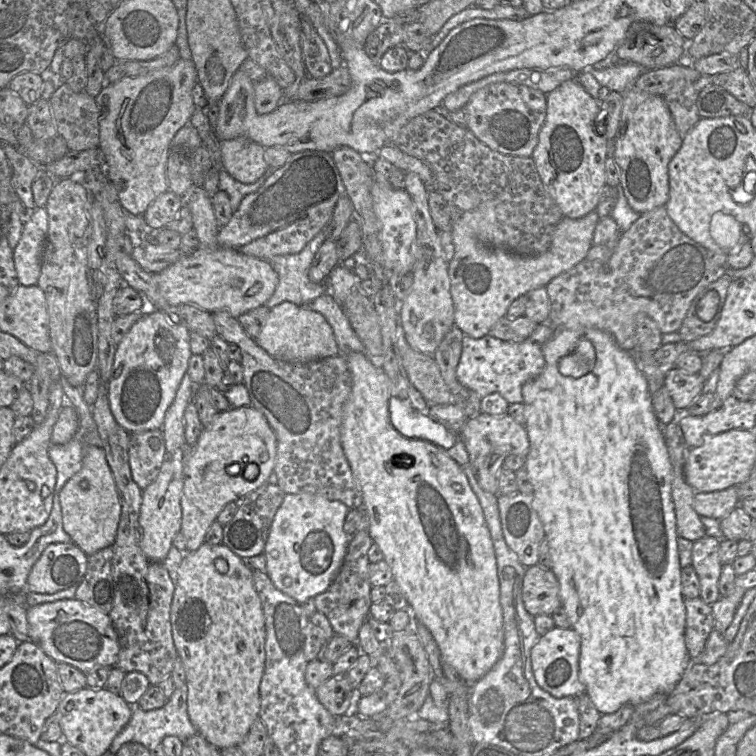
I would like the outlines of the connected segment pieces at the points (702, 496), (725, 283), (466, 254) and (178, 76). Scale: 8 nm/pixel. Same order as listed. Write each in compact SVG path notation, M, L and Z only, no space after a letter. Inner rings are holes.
M737 486L712 492L695 493L693 507L702 517L722 520L740 504Z
M727 274L707 285L692 301L678 334L690 342L710 334L720 318L728 287L733 279Z
M596 210L579 219L571 219L564 216L554 230L548 251L539 256L523 256L511 251L486 246L476 238L465 223L453 223L452 237L455 253L454 257L449 261L448 275L455 310L455 326L464 335L475 339L488 335L492 327L502 317L506 316L507 310L513 301L532 290L546 287L552 279L570 270L586 258L590 248L593 246L594 231L599 220L600 217Z
M180 58L169 67L106 84L95 98L101 111L99 150L108 179L117 187L124 211L143 215L148 206L169 190L167 161L175 134L197 109L192 90L198 82L193 60Z

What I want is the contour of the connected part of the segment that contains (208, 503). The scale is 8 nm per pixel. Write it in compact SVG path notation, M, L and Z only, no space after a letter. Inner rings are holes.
M186 373L176 396L168 408L162 432L166 443L166 455L176 449L183 451L184 487L181 495L181 532L186 539L187 552L196 551L205 541L212 523L224 507L240 500L268 482L274 472L277 439L265 416L252 406L241 406L219 411L211 424L204 427L197 443L190 447L185 438L184 414L194 399L196 384Z

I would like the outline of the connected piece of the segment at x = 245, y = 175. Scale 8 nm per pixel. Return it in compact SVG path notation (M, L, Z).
M246 137L221 140L221 168L235 180L250 184L260 179L268 169L265 147Z

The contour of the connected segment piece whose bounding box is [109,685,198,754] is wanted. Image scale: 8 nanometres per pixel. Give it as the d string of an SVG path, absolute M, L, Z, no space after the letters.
M187 685L177 687L167 700L166 704L149 711L142 710L139 706L132 706L132 715L127 725L115 736L109 751L116 754L120 747L127 742L137 742L144 745L148 750L154 749L167 736L176 736L182 741L196 735L197 729L193 726L187 710L188 688Z

